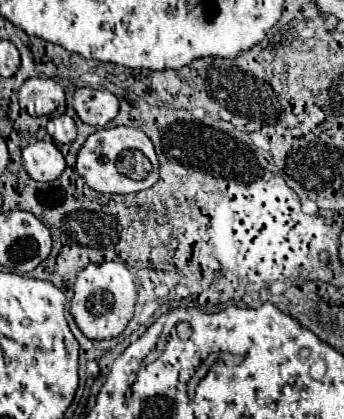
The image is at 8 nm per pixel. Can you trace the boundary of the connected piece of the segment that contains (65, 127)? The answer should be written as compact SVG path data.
M68 115L52 117L46 125L46 131L58 143L72 143L76 139L76 125L74 125L74 119Z

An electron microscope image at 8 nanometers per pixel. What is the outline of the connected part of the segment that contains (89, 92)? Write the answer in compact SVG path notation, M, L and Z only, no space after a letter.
M76 89L72 105L78 117L94 127L104 127L118 115L118 99L106 89Z

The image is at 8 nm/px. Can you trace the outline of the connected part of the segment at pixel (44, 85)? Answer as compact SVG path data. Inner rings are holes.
M34 77L24 81L20 87L20 107L32 117L50 115L58 105L64 103L64 89L56 79Z

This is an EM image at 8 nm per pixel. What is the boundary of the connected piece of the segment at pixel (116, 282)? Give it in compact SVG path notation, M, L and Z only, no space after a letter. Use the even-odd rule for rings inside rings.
M90 263L78 273L78 279L74 283L70 313L88 339L112 339L118 337L130 323L134 315L136 295L136 277L124 263Z

